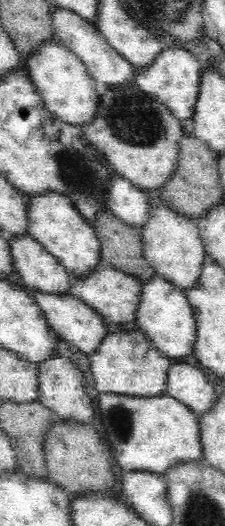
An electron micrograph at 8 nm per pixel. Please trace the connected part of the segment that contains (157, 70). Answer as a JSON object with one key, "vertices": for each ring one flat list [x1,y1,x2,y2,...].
{"vertices":[[165,47,150,62,149,66,135,69,131,80,147,94,153,95,161,104,164,104,171,114,178,119,192,118,194,102,199,88,200,65,196,56,188,48,167,50]]}

